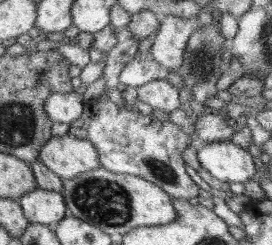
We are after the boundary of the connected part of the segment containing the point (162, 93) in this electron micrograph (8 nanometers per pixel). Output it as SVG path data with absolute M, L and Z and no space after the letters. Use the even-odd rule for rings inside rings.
M156 79L137 88L137 92L138 99L151 105L153 109L171 113L181 104L178 88L168 80Z

